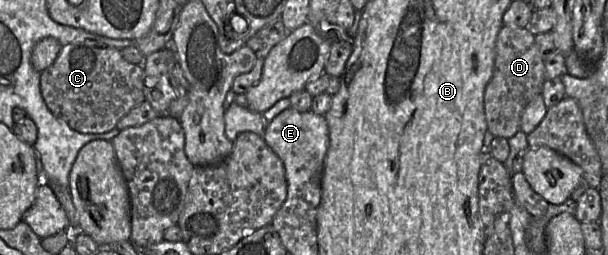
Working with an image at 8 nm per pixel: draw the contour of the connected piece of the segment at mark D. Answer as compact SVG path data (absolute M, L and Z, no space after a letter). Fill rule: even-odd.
M503 25L497 35L493 75L484 92L484 110L488 131L494 136L509 139L521 131L521 117L527 105L542 94L546 81L544 60L538 52L535 37L527 28L512 28Z

